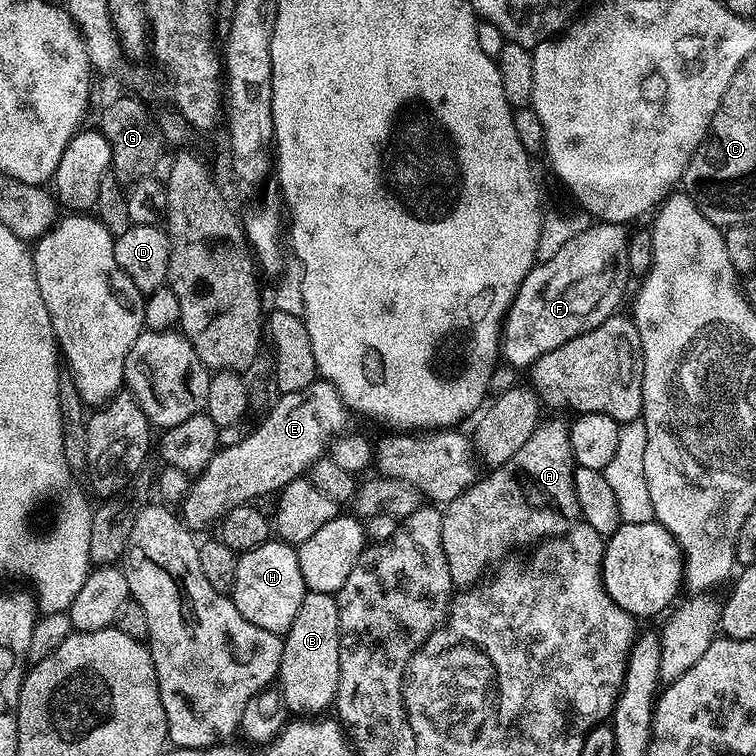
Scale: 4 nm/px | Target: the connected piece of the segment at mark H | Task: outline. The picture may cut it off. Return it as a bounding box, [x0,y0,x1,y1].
[231,538,306,637]

